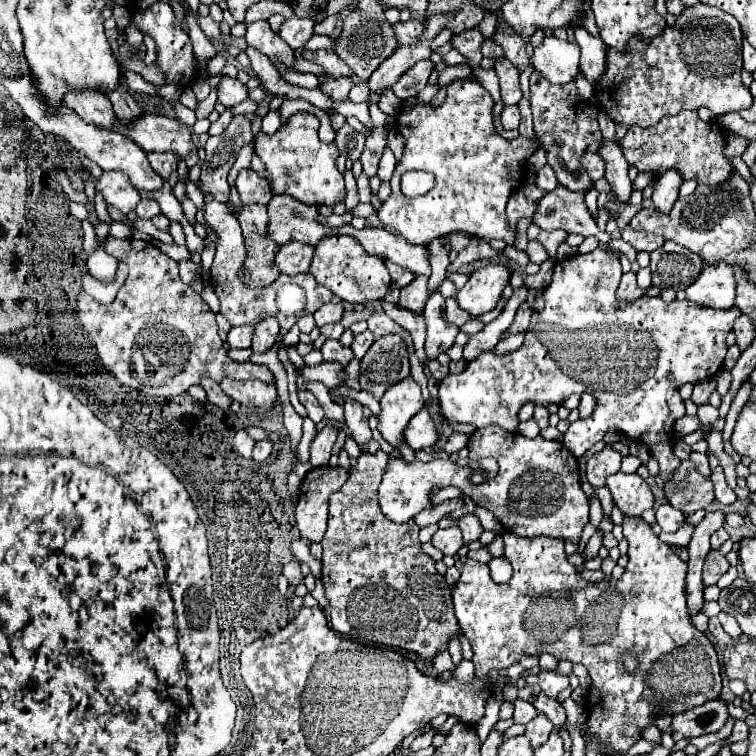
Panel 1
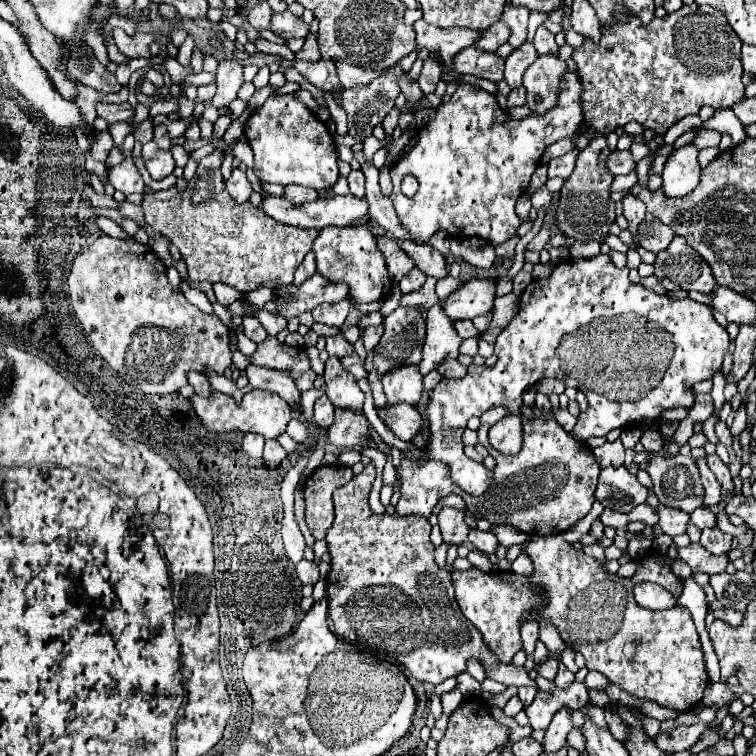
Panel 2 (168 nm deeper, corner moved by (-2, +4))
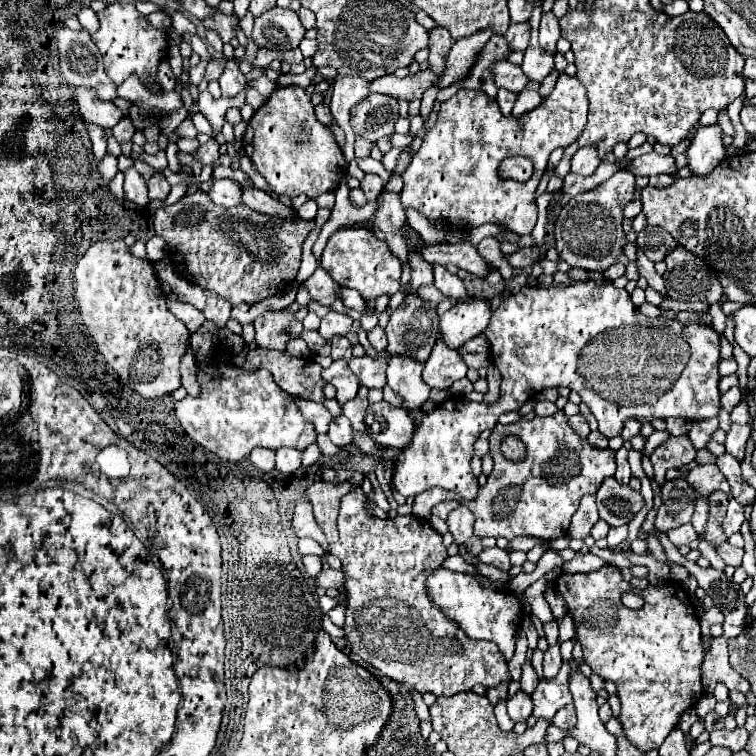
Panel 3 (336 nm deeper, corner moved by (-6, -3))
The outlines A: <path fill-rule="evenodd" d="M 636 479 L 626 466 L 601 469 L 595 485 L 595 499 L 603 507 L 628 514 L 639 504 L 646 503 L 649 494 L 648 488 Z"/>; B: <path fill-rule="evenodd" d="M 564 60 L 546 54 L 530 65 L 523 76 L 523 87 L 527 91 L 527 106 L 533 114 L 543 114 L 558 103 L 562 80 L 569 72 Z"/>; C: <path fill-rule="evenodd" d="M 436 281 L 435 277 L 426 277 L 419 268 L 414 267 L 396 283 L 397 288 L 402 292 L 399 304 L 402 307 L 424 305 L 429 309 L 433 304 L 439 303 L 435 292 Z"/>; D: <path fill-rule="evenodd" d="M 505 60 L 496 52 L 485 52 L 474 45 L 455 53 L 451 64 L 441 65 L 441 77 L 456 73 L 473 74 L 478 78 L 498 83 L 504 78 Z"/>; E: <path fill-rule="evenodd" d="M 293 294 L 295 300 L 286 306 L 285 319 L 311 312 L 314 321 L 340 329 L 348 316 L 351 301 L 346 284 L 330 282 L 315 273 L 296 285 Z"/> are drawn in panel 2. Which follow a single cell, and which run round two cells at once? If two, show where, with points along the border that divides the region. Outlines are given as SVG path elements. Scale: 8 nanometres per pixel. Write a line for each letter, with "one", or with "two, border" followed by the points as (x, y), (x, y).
A: one
B: one
C: two, border (427, 277), (419, 289), (402, 295)
D: one
E: two, border (348, 298), (346, 297), (340, 301), (319, 303), (311, 311)

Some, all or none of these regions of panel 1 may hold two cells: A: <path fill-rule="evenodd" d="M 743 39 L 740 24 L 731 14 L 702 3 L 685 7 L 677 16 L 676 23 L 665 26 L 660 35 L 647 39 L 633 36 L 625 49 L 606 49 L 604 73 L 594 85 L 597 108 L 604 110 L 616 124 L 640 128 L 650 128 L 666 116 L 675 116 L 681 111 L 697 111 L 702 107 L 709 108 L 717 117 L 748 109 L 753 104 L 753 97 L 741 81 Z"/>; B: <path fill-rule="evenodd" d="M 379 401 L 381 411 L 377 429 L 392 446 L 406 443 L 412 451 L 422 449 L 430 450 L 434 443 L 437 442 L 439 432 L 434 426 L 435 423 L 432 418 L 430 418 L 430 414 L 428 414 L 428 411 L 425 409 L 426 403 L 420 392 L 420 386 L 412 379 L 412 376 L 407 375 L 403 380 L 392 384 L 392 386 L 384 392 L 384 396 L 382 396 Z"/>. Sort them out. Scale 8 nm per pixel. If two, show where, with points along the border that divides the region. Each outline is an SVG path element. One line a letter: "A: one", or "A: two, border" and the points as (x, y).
A: one
B: two, border (424, 409), (420, 409), (403, 428), (402, 437), (404, 442)

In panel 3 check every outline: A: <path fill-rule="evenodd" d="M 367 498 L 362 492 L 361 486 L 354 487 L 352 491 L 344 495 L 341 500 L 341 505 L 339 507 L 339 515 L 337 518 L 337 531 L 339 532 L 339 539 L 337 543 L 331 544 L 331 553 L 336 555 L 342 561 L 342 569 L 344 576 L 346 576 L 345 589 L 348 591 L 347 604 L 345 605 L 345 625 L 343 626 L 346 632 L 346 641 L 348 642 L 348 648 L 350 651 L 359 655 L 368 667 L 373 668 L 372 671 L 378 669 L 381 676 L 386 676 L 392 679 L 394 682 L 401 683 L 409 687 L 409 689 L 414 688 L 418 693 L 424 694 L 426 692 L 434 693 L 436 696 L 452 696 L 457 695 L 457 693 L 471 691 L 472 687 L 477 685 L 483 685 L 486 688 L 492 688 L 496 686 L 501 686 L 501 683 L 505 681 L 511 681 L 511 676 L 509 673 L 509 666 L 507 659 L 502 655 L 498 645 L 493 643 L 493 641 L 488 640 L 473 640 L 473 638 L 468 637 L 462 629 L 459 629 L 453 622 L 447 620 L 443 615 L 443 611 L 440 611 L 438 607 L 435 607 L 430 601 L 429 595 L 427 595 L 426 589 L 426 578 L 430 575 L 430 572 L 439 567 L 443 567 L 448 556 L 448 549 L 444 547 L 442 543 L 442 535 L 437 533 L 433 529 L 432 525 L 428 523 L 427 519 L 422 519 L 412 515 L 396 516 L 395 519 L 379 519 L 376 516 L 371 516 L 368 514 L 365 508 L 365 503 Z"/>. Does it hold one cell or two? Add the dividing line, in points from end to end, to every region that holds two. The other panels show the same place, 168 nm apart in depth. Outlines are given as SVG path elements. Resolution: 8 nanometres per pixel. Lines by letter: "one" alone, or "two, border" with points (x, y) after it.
A: one

